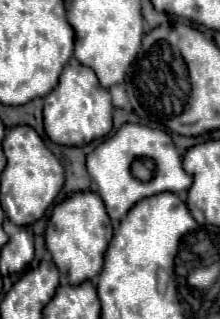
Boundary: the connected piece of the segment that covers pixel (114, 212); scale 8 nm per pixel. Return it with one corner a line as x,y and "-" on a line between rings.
124,124
118,134
104,140
88,156
88,174
96,182
98,194
106,204
106,212
112,220
122,220
126,212
142,198
160,192
186,192
192,186
192,178
182,168
182,158
172,138
158,128
142,124

